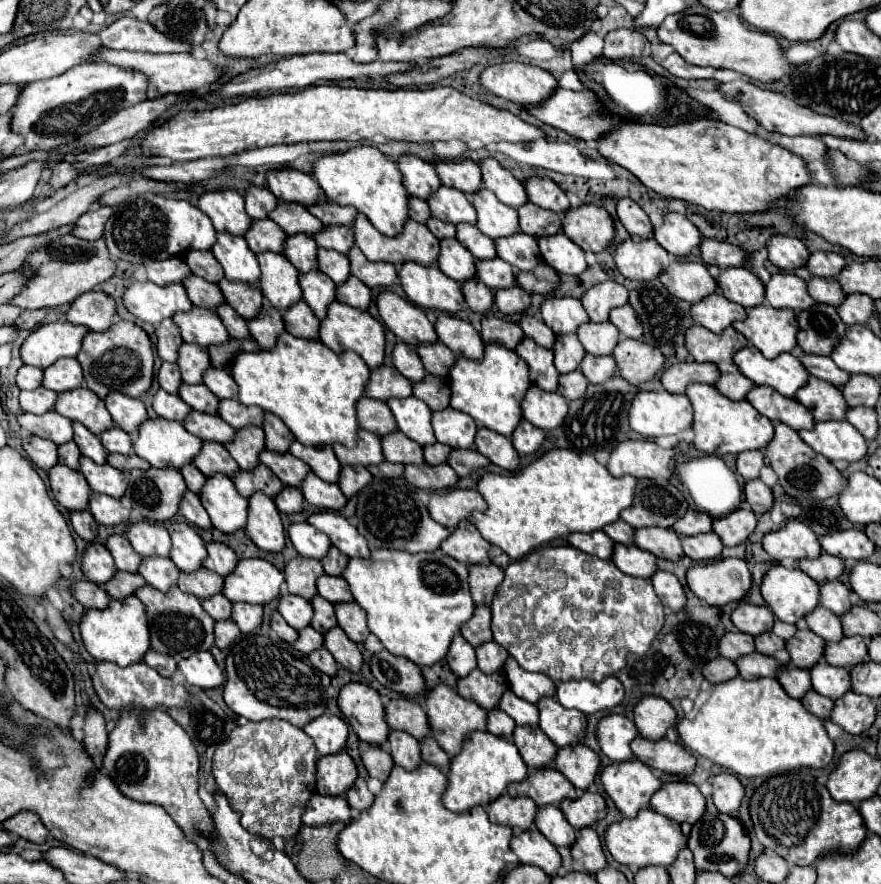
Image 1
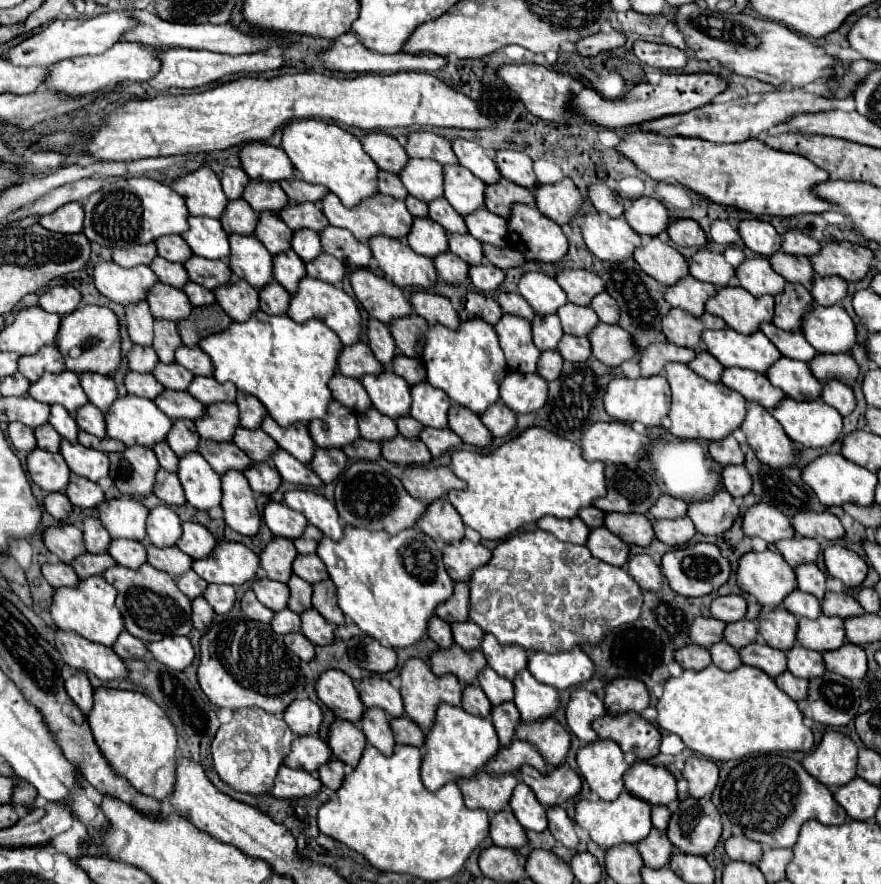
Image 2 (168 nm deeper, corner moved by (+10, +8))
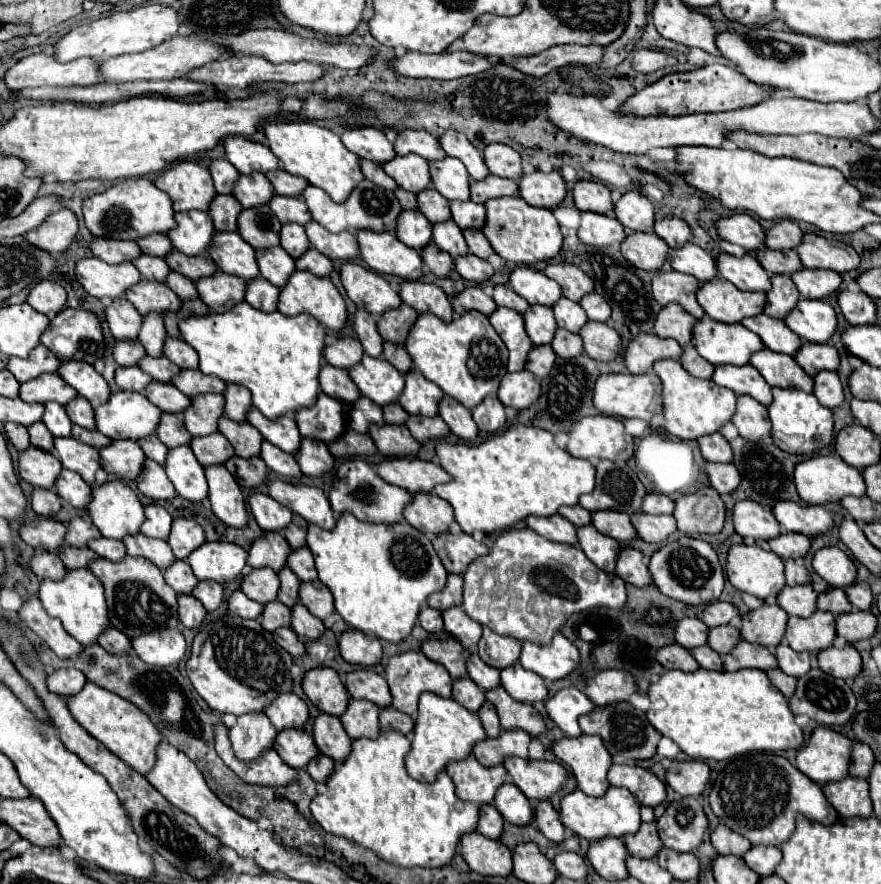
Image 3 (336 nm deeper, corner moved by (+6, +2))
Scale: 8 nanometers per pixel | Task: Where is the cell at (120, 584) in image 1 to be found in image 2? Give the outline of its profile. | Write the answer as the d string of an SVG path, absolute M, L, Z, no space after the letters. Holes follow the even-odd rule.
M83 553L83 555L75 557L73 563L71 563L71 567L75 569L79 579L85 579L85 577L91 577L91 575L101 575L105 569L109 569L113 565L115 565L115 561L107 553L99 553L99 555Z

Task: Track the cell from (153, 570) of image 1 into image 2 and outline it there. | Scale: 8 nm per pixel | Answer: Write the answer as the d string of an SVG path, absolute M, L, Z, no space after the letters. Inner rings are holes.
M113 539L107 547L109 555L123 567L139 569L145 563L145 547L139 541L131 539Z

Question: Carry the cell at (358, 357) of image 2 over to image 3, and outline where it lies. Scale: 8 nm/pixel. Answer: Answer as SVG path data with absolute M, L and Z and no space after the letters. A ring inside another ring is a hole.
M341 337L337 339L337 343L325 347L325 361L329 361L329 365L339 369L349 369L361 363L363 355L365 351L361 349L359 339L353 339L353 337Z

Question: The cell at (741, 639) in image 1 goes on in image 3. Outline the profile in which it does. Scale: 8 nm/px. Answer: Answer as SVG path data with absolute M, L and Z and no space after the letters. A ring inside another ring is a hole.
M681 619L675 627L675 639L685 649L707 645L707 637L709 637L709 627L705 627L701 619Z

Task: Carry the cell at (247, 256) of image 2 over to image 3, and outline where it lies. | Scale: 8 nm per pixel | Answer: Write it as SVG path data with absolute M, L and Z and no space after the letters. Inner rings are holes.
M217 231L213 237L213 245L209 247L209 257L217 263L219 269L245 281L257 279L257 275L261 275L255 261L255 249L249 247L249 243L245 243L239 233Z

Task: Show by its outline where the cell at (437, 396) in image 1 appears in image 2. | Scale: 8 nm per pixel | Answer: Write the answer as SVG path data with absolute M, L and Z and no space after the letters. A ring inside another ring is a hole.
M397 353L393 357L393 371L397 375L401 375L409 385L415 385L415 383L421 383L425 381L425 367L421 365L421 359L417 357L407 357L407 355L401 355Z

